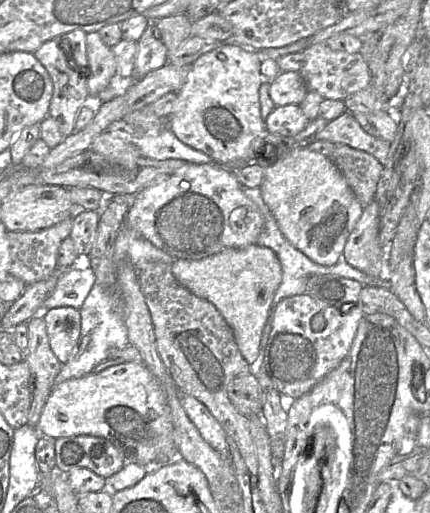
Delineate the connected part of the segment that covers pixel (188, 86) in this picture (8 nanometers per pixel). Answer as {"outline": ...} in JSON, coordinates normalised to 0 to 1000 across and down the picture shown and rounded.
{"outline":[[[519,86],[467,107],[442,127],[388,230],[391,248],[423,279],[477,298],[512,324],[579,310],[586,277],[619,255],[605,222],[609,115],[600,99]]]}

